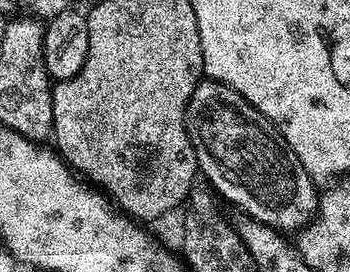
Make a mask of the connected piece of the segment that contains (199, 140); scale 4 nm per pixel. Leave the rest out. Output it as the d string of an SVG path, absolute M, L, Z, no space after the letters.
M201 80L188 97L188 107L184 109L184 123L190 136L190 144L196 153L199 173L204 174L207 185L217 195L221 194L228 202L233 202L241 214L248 214L262 224L272 226L277 232L299 231L308 225L316 215L318 205L317 183L302 168L302 160L294 156L290 144L276 131L276 126L254 104L250 104L234 88L221 82Z

